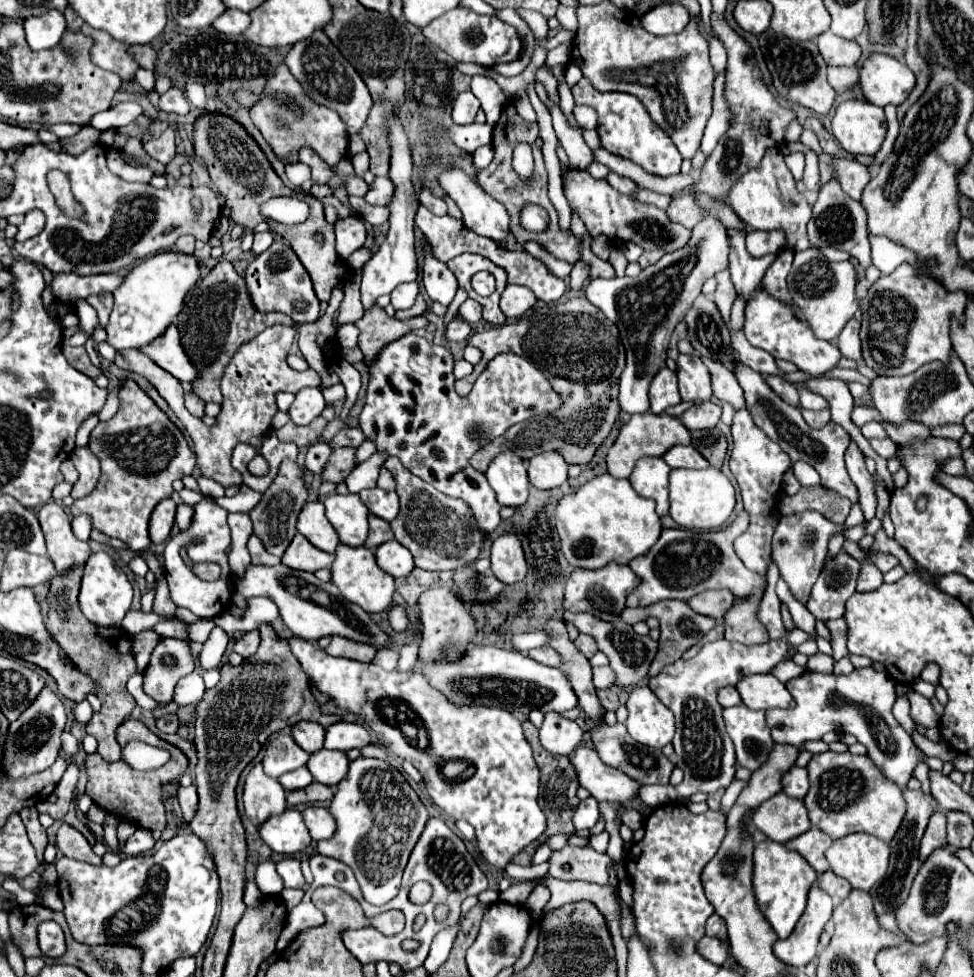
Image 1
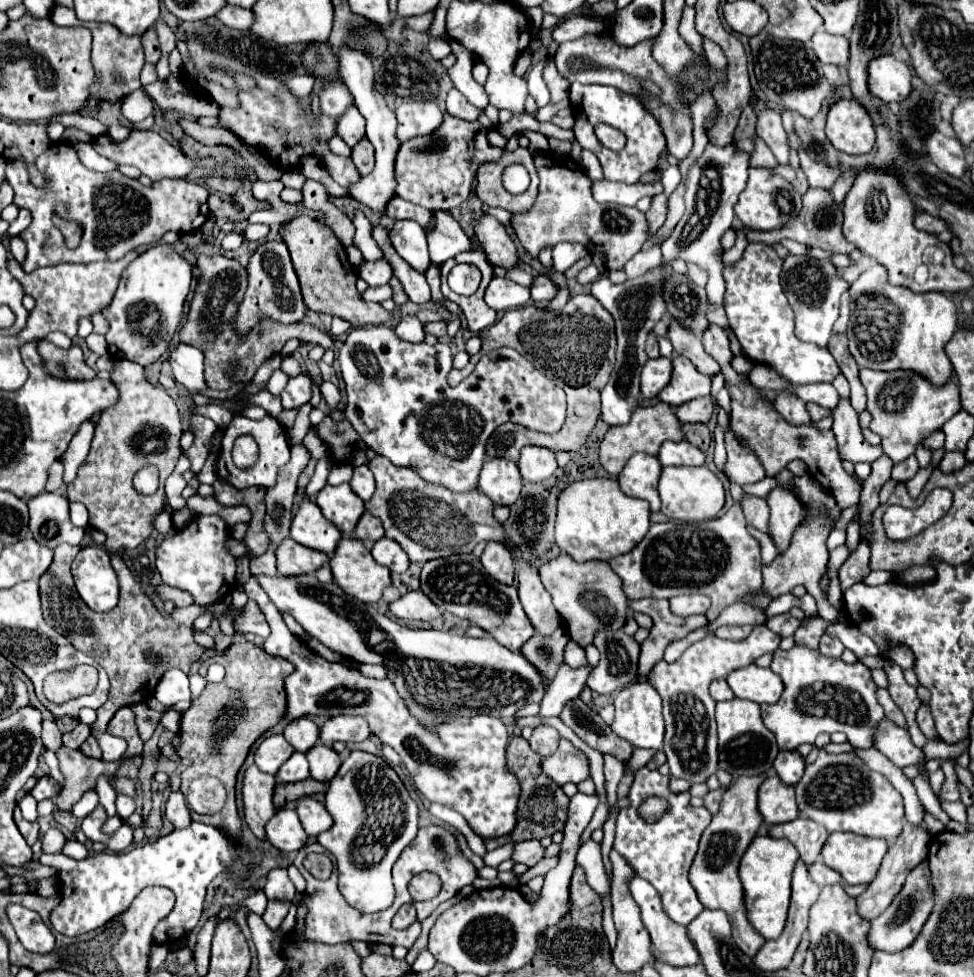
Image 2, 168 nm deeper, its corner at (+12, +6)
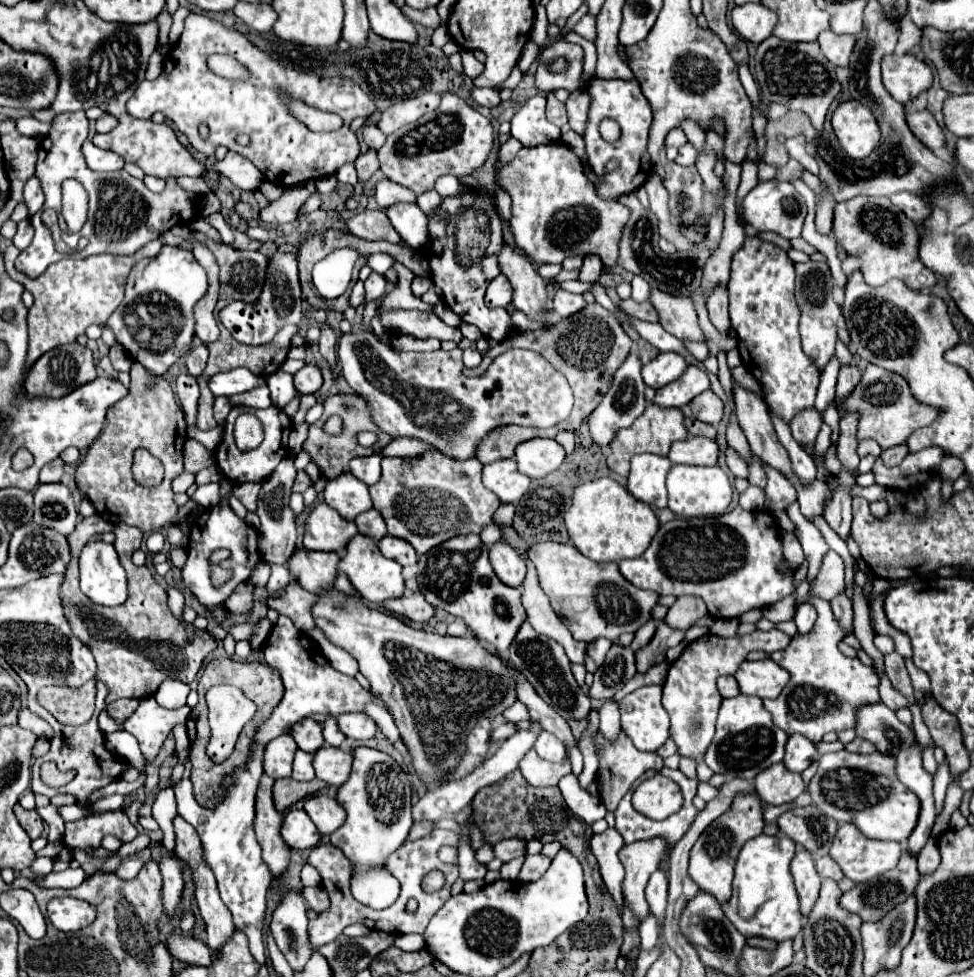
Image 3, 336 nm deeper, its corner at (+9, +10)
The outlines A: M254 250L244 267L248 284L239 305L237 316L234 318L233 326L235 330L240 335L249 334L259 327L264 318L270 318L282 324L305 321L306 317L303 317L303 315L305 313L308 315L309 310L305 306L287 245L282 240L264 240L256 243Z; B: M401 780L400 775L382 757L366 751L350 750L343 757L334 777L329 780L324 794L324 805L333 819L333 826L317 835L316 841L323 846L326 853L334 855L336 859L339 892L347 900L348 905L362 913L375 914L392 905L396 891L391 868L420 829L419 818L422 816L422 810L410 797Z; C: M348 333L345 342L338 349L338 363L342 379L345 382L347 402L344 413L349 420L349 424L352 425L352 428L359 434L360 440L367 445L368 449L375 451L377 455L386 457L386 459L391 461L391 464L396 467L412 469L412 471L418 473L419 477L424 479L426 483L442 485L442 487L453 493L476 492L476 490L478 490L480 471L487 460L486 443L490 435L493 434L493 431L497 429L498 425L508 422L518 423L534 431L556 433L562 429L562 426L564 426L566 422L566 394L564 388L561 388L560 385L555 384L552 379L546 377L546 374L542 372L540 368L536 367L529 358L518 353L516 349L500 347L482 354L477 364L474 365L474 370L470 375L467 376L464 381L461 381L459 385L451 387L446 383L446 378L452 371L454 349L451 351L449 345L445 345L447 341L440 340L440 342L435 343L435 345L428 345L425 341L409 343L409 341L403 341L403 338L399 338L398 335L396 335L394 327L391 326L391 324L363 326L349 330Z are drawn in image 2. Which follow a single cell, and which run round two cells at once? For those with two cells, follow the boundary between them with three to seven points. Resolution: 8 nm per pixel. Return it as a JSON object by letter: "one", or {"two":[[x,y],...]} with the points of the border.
{"A":"one","B":"one","C":"one"}

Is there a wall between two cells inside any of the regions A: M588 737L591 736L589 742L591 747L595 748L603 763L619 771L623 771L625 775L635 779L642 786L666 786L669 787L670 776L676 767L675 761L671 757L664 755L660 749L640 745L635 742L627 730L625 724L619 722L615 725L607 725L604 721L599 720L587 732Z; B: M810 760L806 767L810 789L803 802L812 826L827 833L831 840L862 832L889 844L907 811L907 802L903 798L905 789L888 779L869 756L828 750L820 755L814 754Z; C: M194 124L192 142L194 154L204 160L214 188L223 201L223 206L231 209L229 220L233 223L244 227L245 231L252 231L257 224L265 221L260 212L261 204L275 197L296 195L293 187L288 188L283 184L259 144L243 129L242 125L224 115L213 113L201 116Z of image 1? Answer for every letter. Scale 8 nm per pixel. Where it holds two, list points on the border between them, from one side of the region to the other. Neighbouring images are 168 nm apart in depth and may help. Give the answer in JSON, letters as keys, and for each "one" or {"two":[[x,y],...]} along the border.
{"A":"one","B":"one","C":"one"}

